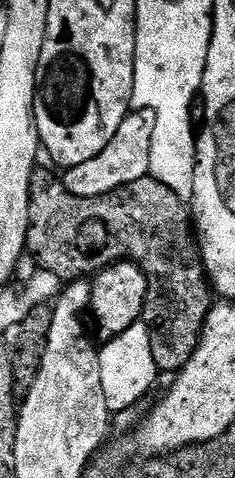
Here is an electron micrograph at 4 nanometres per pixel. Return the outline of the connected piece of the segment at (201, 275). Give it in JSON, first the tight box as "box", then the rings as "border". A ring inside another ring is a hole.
{"box":[26,170,213,374],"border":[[[37,170],[31,176],[26,251],[35,255],[38,267],[52,271],[63,282],[74,282],[98,274],[120,260],[131,260],[138,264],[147,279],[141,323],[148,330],[153,361],[158,371],[178,374],[195,353],[203,333],[203,323],[213,307],[213,292],[209,287],[188,205],[180,196],[173,194],[169,186],[157,182],[154,176],[142,176],[137,182],[123,184],[103,196],[74,196],[63,185],[62,179],[51,172]]]}

